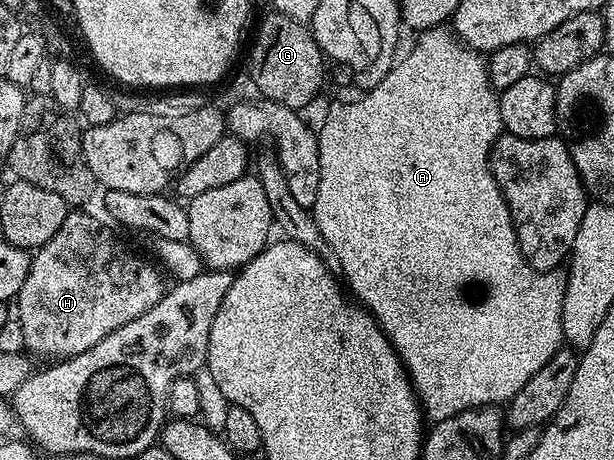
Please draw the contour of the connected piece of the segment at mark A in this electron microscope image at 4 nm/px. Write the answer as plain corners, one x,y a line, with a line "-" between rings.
445,27
424,30
418,37
421,38
414,43
413,50
402,61
400,58
374,89
362,92
361,98
350,105
341,105
338,109
331,110
321,129
319,125
319,195
311,212
327,246
331,247
331,251
339,259
339,273
348,292
368,309
381,330
387,334
400,355
405,370
409,372
409,379
413,382
413,390
417,393
417,400
421,402
424,416
436,423
451,419
451,415
459,415
459,411
478,409
484,405
504,406
519,391
523,391
527,379
531,379
531,375
535,375
535,371
539,371
539,367
543,367
543,363
547,363
547,359
551,359
551,355
562,348
561,320
567,273
561,267
554,269
552,273
540,273
535,271
535,267
531,267
531,263
527,263
517,242
511,211
499,183
495,183
495,175
491,175
489,153
501,136
503,126
497,102
499,93
489,82
486,58
477,50
469,48
456,33

